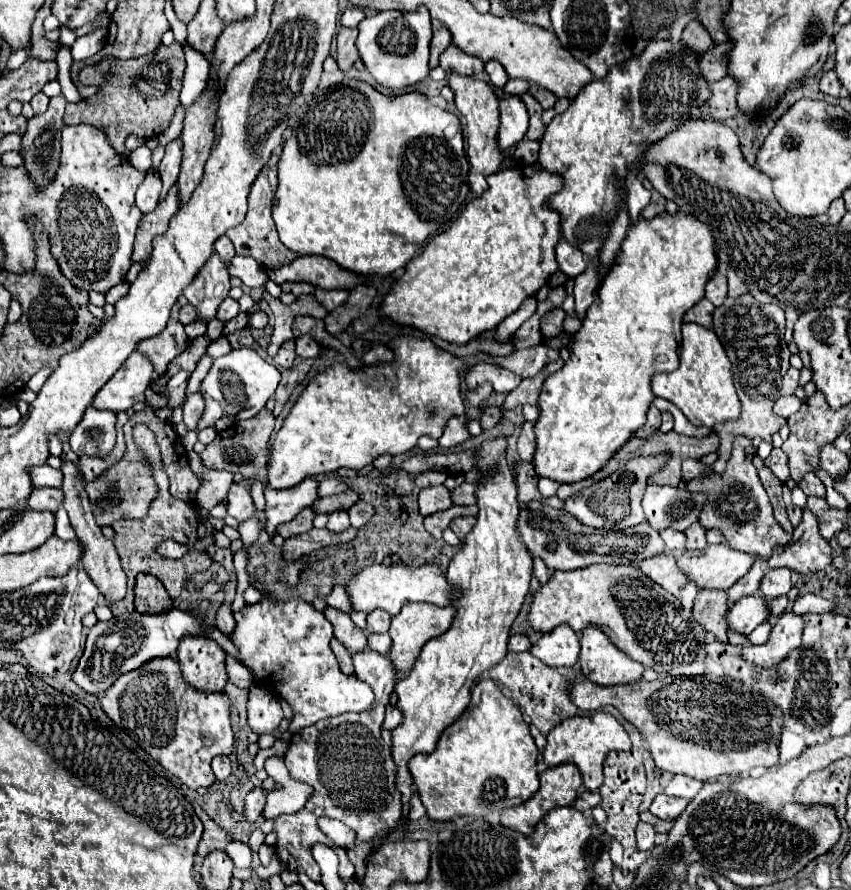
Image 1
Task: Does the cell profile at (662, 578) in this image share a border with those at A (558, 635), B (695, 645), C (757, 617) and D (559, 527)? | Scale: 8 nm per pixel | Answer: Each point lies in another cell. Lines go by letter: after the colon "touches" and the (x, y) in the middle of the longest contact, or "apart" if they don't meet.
A: apart
B: touches (655, 582)
C: apart
D: touches (651, 557)

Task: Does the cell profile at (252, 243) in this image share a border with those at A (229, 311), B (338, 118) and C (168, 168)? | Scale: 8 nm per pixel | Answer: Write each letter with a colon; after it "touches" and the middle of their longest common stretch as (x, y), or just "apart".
A: apart
B: touches (278, 234)
C: apart

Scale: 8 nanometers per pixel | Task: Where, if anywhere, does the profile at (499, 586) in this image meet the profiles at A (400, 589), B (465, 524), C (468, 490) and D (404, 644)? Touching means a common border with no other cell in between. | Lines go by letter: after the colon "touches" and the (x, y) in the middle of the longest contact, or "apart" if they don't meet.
A: touches (450, 587)
B: touches (471, 529)
C: touches (475, 493)
D: touches (430, 640)

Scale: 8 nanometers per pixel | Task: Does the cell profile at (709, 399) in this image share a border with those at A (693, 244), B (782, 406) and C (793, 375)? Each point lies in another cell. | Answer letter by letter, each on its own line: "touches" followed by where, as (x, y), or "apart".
A: touches (672, 370)
B: apart
C: apart

